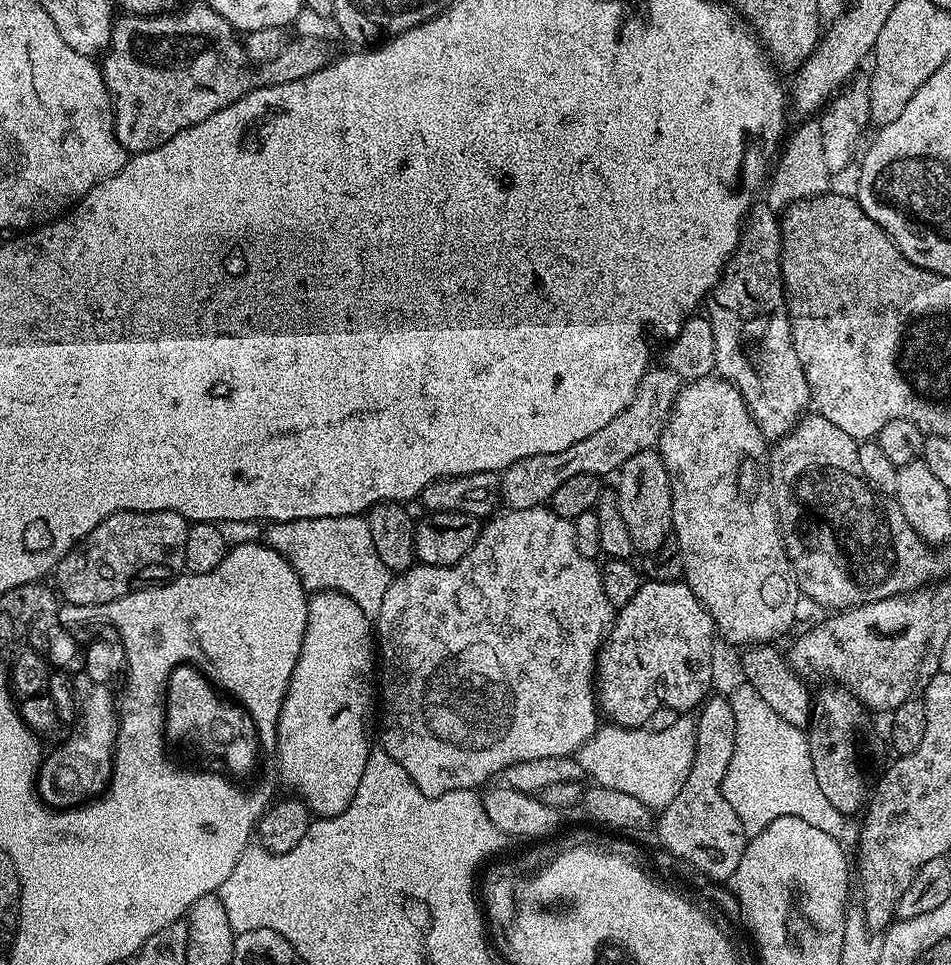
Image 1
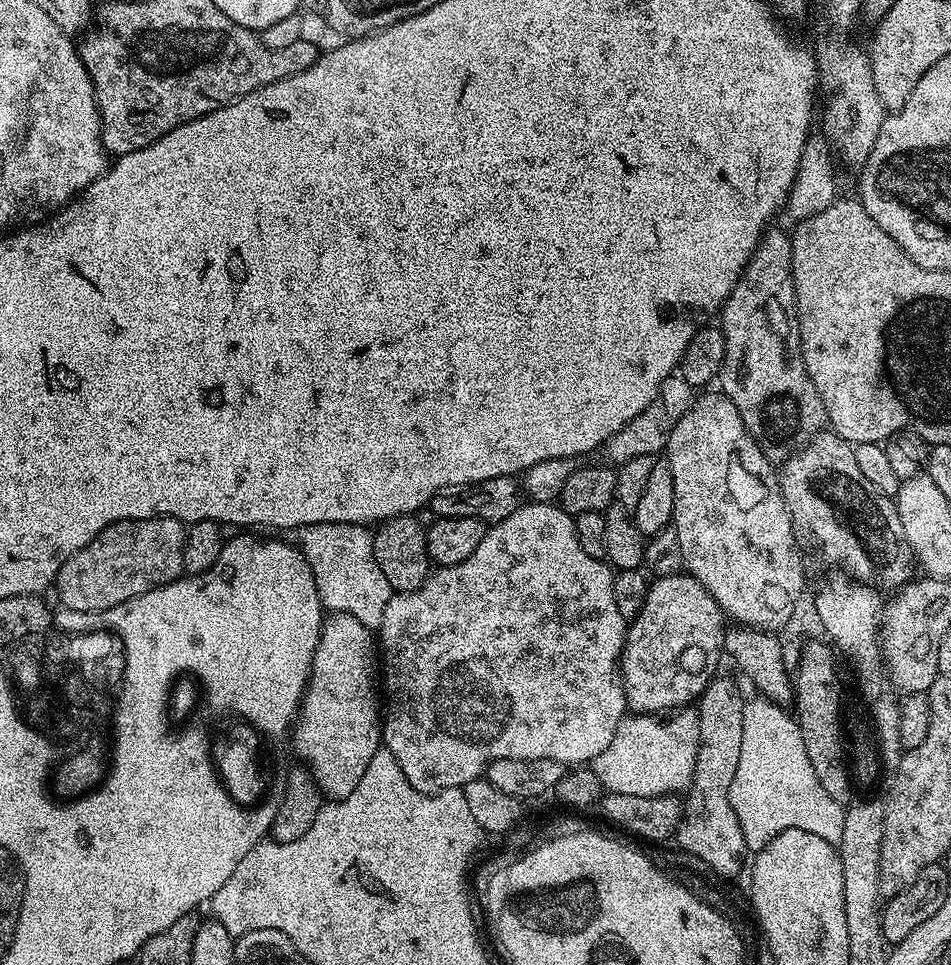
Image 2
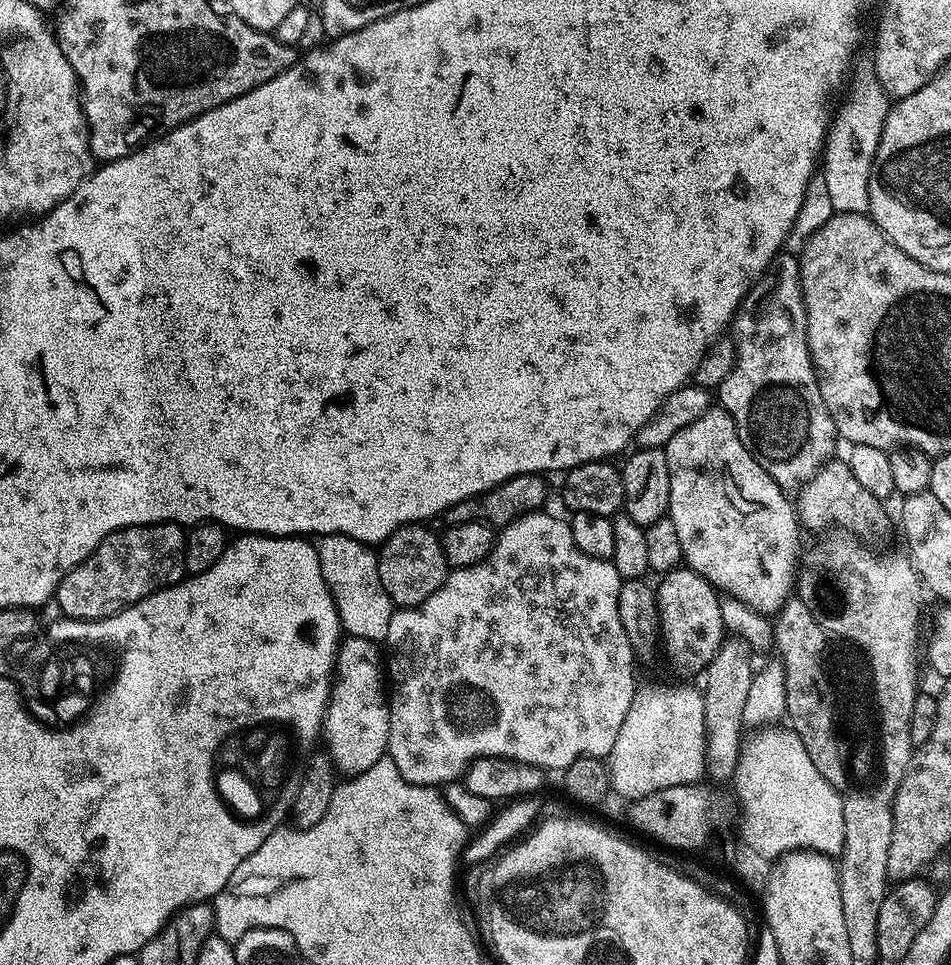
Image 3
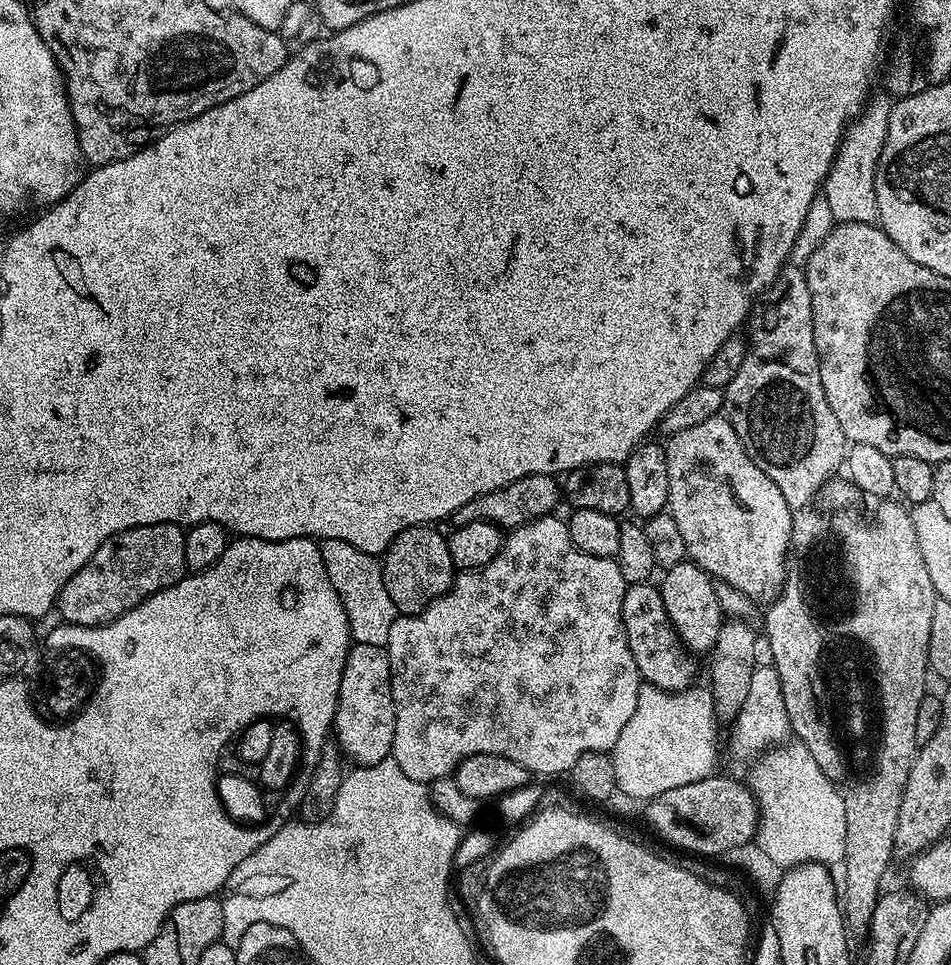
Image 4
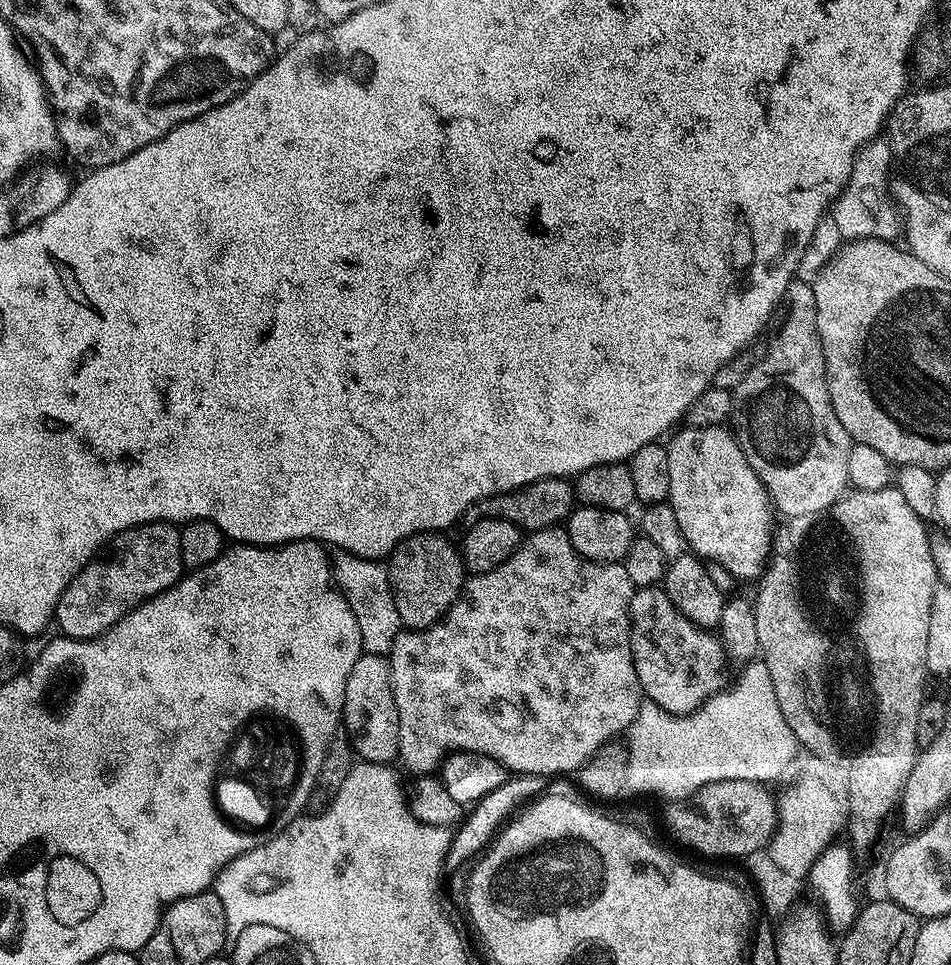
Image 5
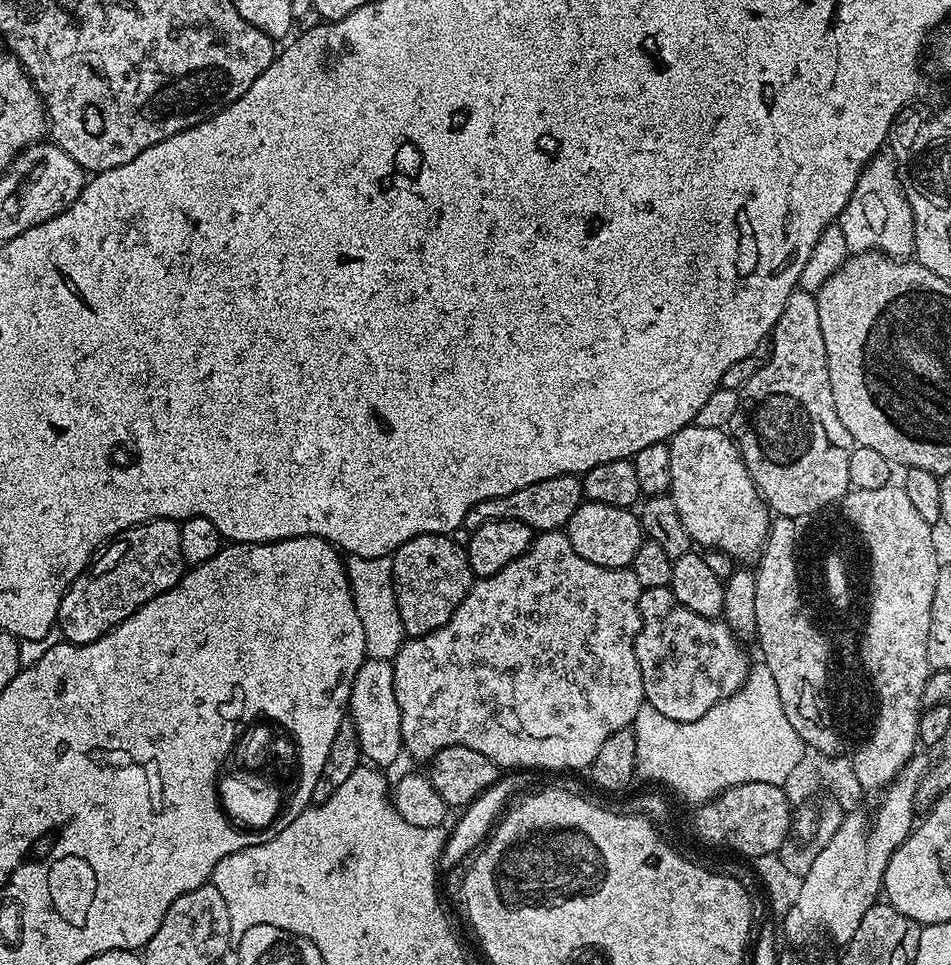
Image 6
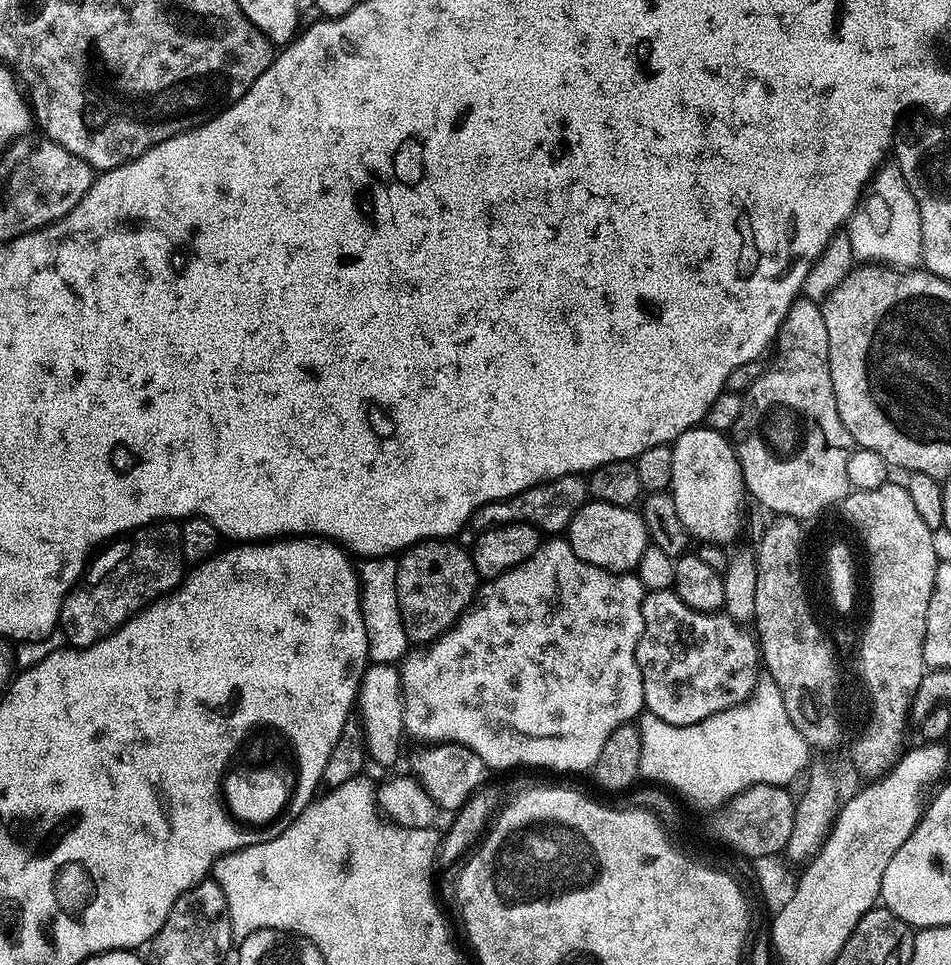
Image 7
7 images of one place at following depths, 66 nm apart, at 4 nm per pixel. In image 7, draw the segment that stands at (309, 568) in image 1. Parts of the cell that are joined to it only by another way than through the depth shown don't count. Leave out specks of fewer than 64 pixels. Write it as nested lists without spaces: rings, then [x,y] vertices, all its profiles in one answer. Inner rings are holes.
[[[369,556],[359,561],[358,575],[368,659],[374,664],[399,665],[408,655],[410,645],[402,626],[402,610],[398,606],[398,563],[392,556]]]

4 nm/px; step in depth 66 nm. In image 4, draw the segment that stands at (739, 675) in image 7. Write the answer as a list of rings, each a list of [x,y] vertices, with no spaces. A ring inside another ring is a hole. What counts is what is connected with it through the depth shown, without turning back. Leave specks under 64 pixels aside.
[[[652,582],[642,584],[629,584],[624,591],[622,598],[622,622],[626,630],[626,638],[630,642],[630,654],[634,654],[634,662],[640,671],[640,679],[645,684],[652,684],[655,688],[662,689],[663,692],[683,692],[687,688],[693,687],[696,676],[696,664],[692,660],[684,660],[685,649],[680,640],[676,637],[674,626],[668,617],[668,611],[664,605],[664,599],[660,593],[660,588]]]

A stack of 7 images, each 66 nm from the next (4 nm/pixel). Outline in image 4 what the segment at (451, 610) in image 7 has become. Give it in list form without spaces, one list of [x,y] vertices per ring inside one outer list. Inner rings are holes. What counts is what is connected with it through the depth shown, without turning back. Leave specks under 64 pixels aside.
[[[421,526],[402,530],[402,534],[398,534],[394,538],[394,542],[390,542],[390,546],[383,554],[380,569],[384,579],[384,589],[386,594],[390,594],[390,602],[394,602],[397,613],[416,616],[420,612],[426,611],[432,605],[432,601],[437,600],[452,585],[454,565],[450,558],[445,533],[443,531],[440,533],[438,529],[439,527],[436,526]]]

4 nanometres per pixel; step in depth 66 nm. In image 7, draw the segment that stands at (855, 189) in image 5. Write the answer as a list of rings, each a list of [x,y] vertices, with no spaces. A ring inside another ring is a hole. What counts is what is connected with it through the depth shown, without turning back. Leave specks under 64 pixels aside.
[[[887,163],[876,173],[866,195],[857,204],[856,211],[846,225],[846,234],[856,260],[865,265],[912,270],[921,263],[924,251],[918,202],[914,194],[910,194],[910,186],[906,186],[906,178],[899,164]]]

